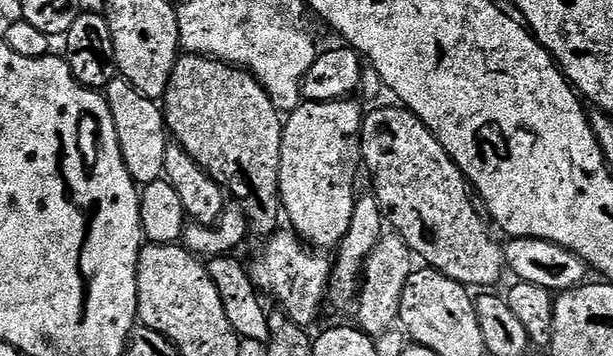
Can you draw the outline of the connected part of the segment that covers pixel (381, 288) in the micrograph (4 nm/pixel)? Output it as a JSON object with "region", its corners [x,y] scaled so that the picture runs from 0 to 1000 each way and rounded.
{"region":[[[644,654],[628,657],[622,669],[620,685],[604,711],[600,739],[594,747],[594,781],[587,798],[587,823],[577,851],[582,896],[579,904],[595,941],[615,947],[648,916],[653,890],[656,812],[662,812],[662,789],[670,778],[674,758],[675,719],[666,702],[659,674]]]}

